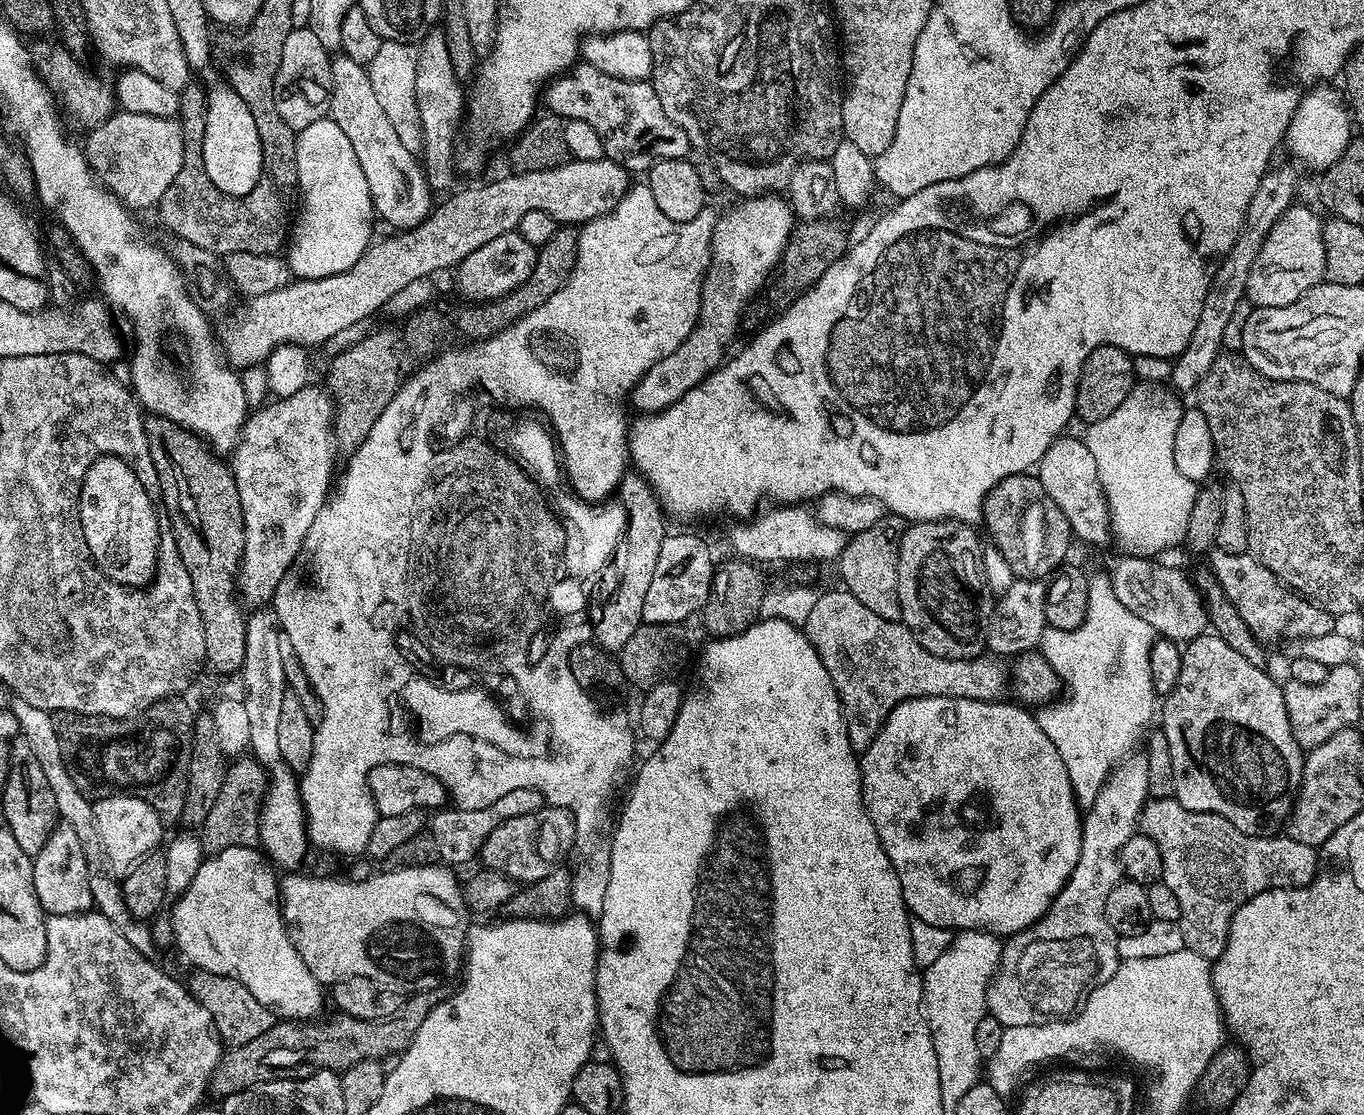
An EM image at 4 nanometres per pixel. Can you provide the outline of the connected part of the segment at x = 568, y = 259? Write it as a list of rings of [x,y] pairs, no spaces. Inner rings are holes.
[[[557,227],[554,238],[550,238],[550,242],[546,242],[538,250],[536,268],[530,274],[530,278],[526,278],[526,282],[522,282],[522,286],[518,286],[510,294],[499,296],[497,300],[486,300],[473,303],[471,306],[464,306],[468,308],[462,309],[457,314],[456,328],[468,339],[465,341],[485,340],[498,334],[506,326],[518,322],[518,318],[530,314],[530,310],[538,310],[538,306],[542,306],[542,302],[546,302],[546,298],[558,294],[558,290],[562,290],[562,286],[574,270],[574,262],[578,258],[579,237],[580,233],[575,227]]]

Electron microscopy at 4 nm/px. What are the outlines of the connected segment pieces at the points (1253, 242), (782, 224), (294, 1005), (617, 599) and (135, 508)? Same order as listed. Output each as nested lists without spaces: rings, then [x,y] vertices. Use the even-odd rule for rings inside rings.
[[[1290,165],[1281,168],[1269,167],[1262,182],[1258,182],[1258,190],[1254,190],[1254,198],[1250,198],[1250,206],[1246,210],[1244,224],[1240,228],[1238,238],[1234,238],[1234,246],[1224,255],[1212,275],[1212,281],[1206,294],[1206,302],[1202,302],[1202,314],[1198,314],[1198,326],[1194,326],[1194,334],[1190,334],[1190,342],[1181,356],[1175,357],[1172,368],[1172,384],[1176,388],[1195,389],[1200,379],[1210,370],[1210,366],[1221,355],[1224,335],[1228,332],[1228,323],[1236,316],[1236,303],[1243,301],[1248,289],[1250,270],[1262,250],[1262,242],[1266,242],[1266,234],[1274,230],[1274,222],[1282,218],[1284,211],[1297,199],[1296,187],[1300,180]]]
[[[765,194],[741,199],[739,203],[740,205],[725,220],[724,217],[717,219],[716,229],[712,235],[712,260],[708,264],[708,269],[704,271],[702,282],[700,318],[696,321],[692,333],[686,338],[686,342],[682,342],[682,346],[678,346],[674,354],[662,358],[662,362],[652,366],[632,389],[630,401],[632,400],[633,406],[637,408],[637,413],[651,414],[669,408],[674,402],[678,402],[678,398],[682,398],[691,388],[701,384],[710,373],[715,372],[724,363],[724,351],[727,350],[728,343],[735,338],[748,303],[763,290],[768,279],[768,283],[773,279],[777,271],[780,256],[792,237],[794,227],[794,215],[789,201],[780,194]]]
[[[234,846],[211,853],[194,882],[179,893],[174,942],[199,971],[233,976],[277,1017],[308,1022],[323,1013],[326,988],[310,974],[288,937],[276,873],[272,860],[256,846]]]
[[[635,470],[625,471],[620,480],[618,501],[628,512],[628,525],[617,544],[613,556],[598,575],[600,585],[590,592],[586,616],[592,619],[591,639],[609,654],[619,654],[622,646],[634,635],[634,630],[644,623],[642,602],[646,602],[646,590],[654,579],[654,566],[658,562],[658,550],[666,535],[666,513],[660,506],[656,492]]]
[[[101,456],[84,473],[80,491],[83,536],[96,563],[124,588],[142,588],[152,582],[158,565],[160,517],[135,470],[125,458]]]

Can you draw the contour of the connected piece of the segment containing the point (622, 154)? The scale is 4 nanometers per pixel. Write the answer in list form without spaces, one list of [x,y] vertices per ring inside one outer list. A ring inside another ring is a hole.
[[[580,62],[563,76],[551,81],[543,89],[542,100],[543,103],[548,103],[547,111],[563,121],[587,122],[598,133],[598,138],[602,138],[605,157],[616,164],[621,164],[629,173],[647,173],[649,168],[653,168],[663,160],[685,159],[690,151],[686,134],[682,134],[682,130],[678,130],[678,126],[674,126],[670,118],[666,118],[666,110],[662,110],[662,102],[658,102],[658,94],[648,80],[610,78],[610,74],[602,74],[602,70],[594,70],[594,66]]]

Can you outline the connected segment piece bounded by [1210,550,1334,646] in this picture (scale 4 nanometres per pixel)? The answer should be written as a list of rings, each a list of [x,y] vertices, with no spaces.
[[[1216,550],[1211,553],[1211,558],[1210,571],[1222,586],[1224,596],[1242,616],[1242,622],[1246,622],[1252,635],[1265,645],[1271,646],[1275,640],[1291,642],[1318,638],[1322,634],[1334,631],[1334,617],[1331,612],[1287,588],[1277,576],[1270,574],[1270,570],[1266,570],[1266,566],[1258,563],[1248,552],[1230,554]]]

